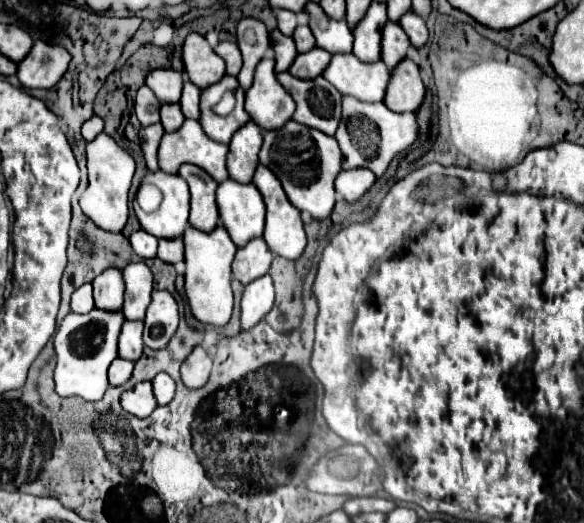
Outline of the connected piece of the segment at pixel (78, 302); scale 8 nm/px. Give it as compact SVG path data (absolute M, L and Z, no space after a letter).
M81 285L73 295L71 295L71 311L73 313L89 313L93 309L93 287Z

